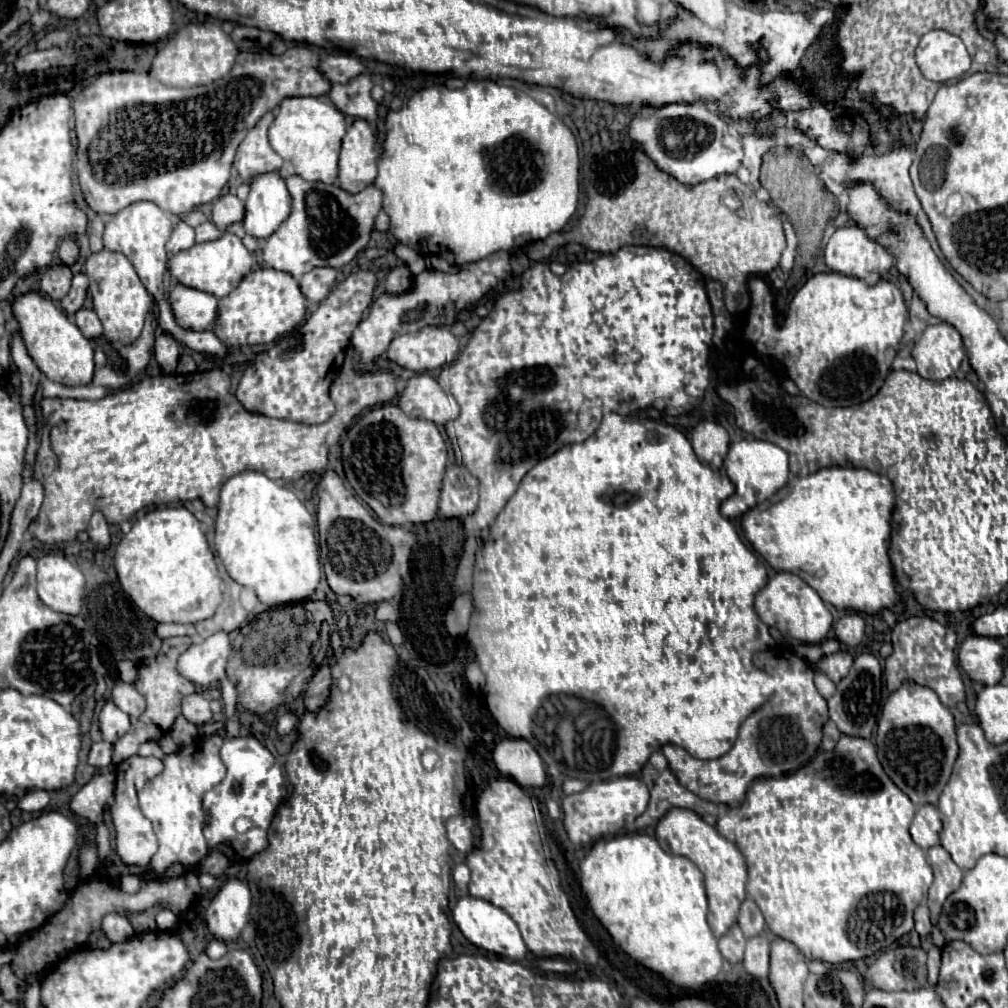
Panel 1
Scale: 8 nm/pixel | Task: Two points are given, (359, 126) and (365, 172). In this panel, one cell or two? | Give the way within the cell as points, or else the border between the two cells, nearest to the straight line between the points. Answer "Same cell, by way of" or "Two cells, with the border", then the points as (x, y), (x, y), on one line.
Same cell, by way of (368, 138), (362, 168)

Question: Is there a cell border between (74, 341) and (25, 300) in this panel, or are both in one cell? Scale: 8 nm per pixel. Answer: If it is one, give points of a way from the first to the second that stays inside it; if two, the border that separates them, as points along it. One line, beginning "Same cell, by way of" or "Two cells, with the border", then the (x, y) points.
Same cell, by way of (53, 315)

